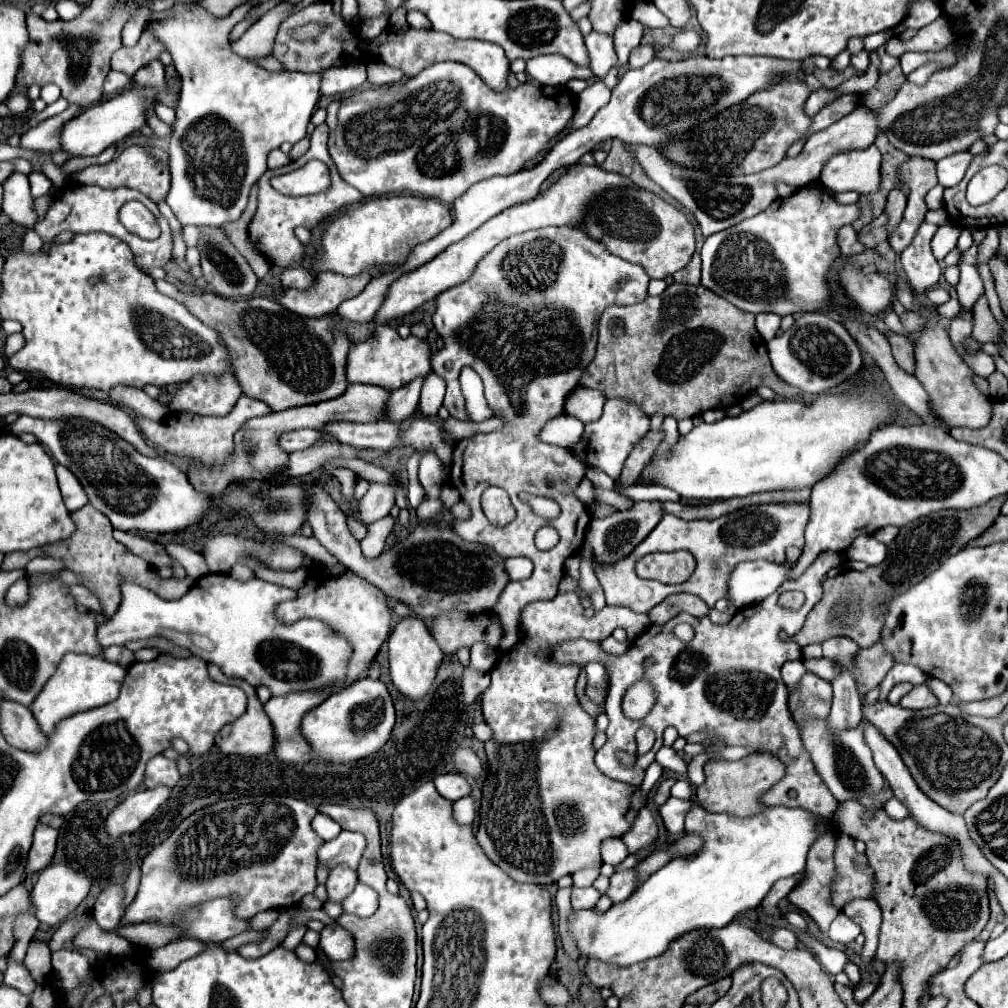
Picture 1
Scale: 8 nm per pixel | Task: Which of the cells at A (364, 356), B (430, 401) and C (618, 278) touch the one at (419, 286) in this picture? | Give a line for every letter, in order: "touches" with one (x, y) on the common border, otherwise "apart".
A: touches (380, 323)
B: apart
C: touches (498, 244)

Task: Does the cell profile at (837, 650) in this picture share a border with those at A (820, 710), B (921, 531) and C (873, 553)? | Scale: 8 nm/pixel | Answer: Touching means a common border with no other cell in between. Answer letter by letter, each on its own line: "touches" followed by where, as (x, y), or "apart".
A: apart
B: touches (844, 636)
C: apart

